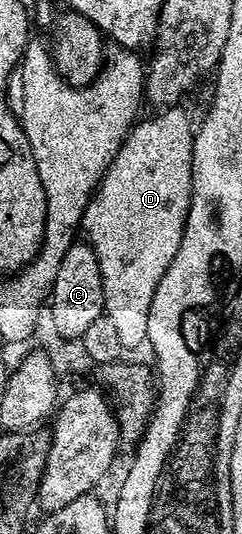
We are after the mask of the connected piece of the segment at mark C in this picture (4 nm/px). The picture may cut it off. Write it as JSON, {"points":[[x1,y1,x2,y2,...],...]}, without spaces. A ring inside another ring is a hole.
{"points":[[77,240,71,248,67,248,67,256,63,256,55,272,53,293,48,299,47,307,51,312,53,333,73,339,82,339,87,328,105,314,103,276,99,268,99,260,88,241]]}

